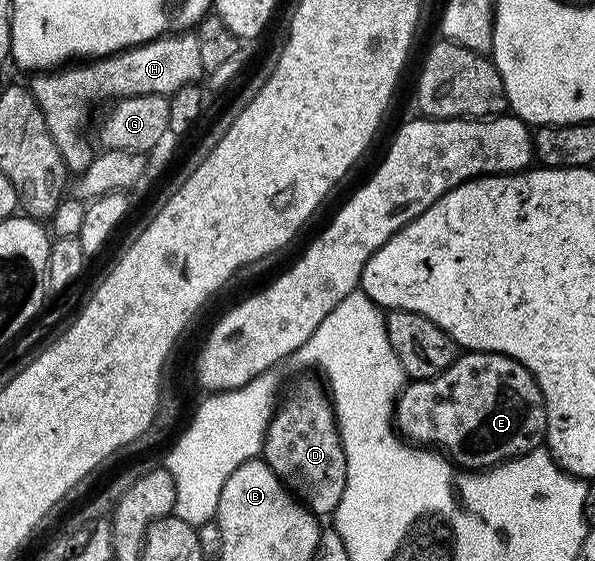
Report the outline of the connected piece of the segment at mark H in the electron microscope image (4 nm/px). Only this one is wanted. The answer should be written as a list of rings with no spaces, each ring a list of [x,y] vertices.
[[[179,30],[174,34],[158,36],[148,44],[138,44],[135,48],[127,48],[124,52],[114,52],[112,56],[92,58],[86,62],[71,62],[54,70],[41,72],[30,77],[29,87],[41,114],[45,114],[45,126],[49,126],[49,134],[53,142],[57,142],[57,150],[65,162],[68,173],[84,172],[89,166],[93,149],[87,145],[83,137],[83,126],[87,122],[87,107],[98,100],[114,102],[125,96],[144,96],[157,94],[170,97],[171,93],[181,90],[186,84],[193,84],[204,75],[201,64],[200,47],[196,33],[191,30]]]

